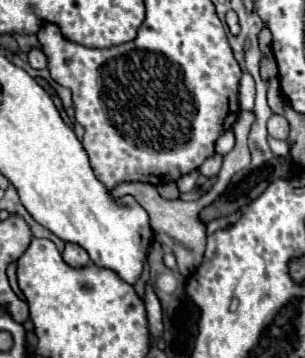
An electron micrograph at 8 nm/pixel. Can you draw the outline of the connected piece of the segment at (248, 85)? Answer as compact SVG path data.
M243 73L239 83L238 102L241 110L250 111L254 107L255 81L249 73Z

